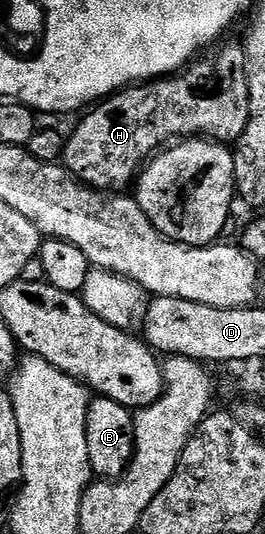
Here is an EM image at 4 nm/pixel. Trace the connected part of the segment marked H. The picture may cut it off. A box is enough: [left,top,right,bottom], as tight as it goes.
[63,45,249,193]

